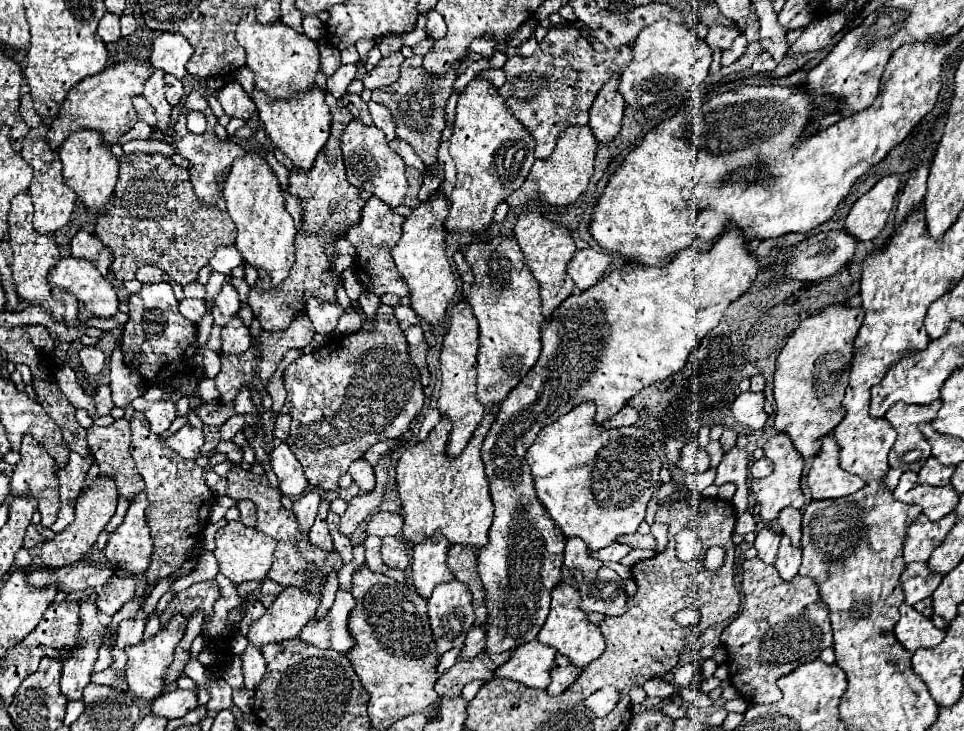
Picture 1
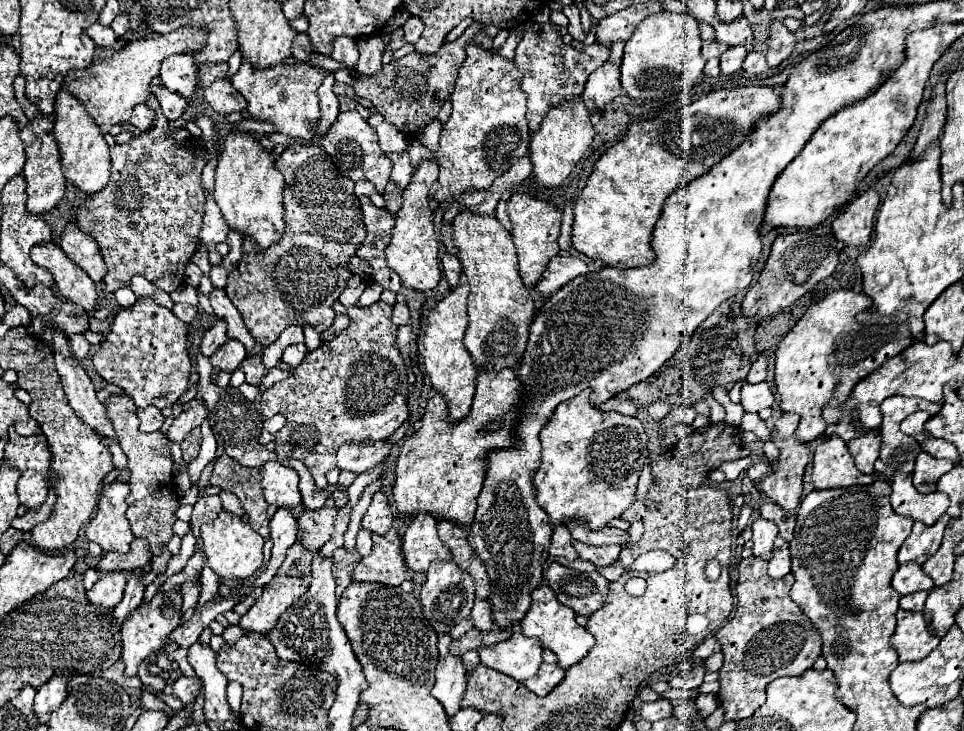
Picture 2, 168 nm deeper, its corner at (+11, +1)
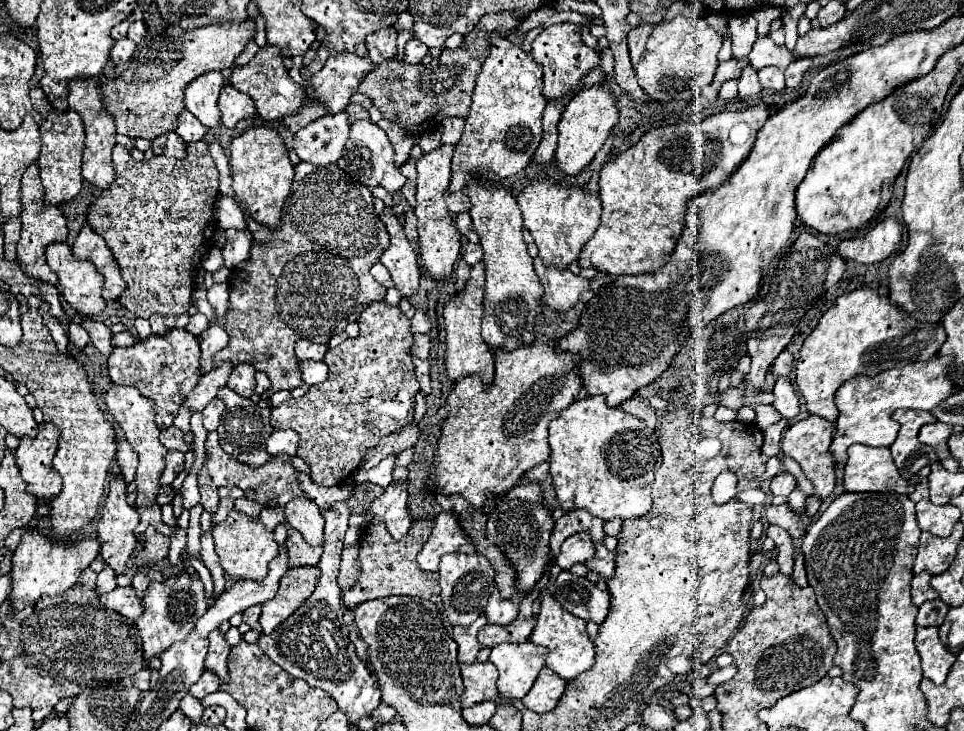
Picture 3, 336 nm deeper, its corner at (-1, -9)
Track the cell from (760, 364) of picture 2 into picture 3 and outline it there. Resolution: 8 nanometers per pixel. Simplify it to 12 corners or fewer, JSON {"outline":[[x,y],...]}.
{"outline":[[787,350],[777,356],[771,372],[775,378],[793,372],[793,354]]}

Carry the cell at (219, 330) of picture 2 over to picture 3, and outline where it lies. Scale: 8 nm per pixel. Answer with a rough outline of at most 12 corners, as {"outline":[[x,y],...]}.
{"outline":[[231,366],[207,372],[181,404],[173,422],[189,430],[191,414],[201,412],[227,384]]}

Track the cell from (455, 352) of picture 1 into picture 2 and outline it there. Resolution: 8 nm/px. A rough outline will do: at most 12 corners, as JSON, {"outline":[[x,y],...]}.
{"outline":[[467,276],[429,314],[425,368],[461,422],[477,368],[463,346]]}

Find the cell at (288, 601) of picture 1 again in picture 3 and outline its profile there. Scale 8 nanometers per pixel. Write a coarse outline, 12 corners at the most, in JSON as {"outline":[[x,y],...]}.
{"outline":[[317,566],[285,572],[279,592],[261,608],[259,624],[271,634],[315,590]]}

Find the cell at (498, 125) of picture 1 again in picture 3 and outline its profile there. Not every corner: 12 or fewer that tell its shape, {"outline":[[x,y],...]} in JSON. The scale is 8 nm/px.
{"outline":[[505,36],[475,82],[450,192],[541,142],[543,68]]}

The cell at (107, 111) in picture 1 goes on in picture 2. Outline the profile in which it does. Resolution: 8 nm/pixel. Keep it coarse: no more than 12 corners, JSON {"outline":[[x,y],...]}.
{"outline":[[199,26],[133,40],[65,76],[103,134],[145,102],[161,60],[205,44]]}

